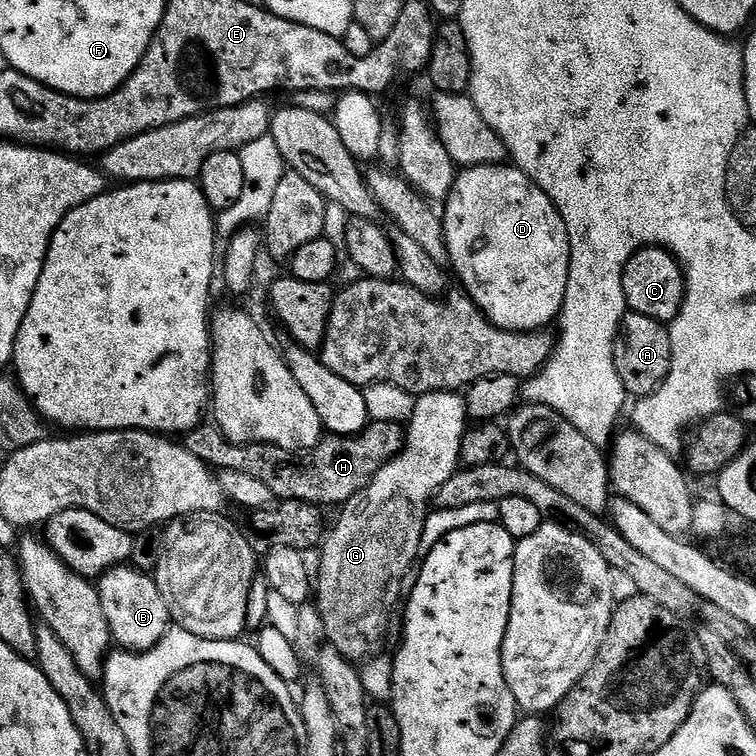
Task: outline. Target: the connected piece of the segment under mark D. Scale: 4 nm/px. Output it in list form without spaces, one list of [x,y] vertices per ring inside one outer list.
[[[507,163],[483,164],[477,168],[463,169],[457,175],[456,184],[443,205],[442,219],[451,271],[454,273],[454,276],[454,271],[456,271],[456,276],[460,279],[461,286],[464,287],[461,289],[474,301],[477,308],[487,316],[492,324],[497,324],[498,327],[505,328],[511,332],[535,332],[547,329],[549,327],[548,323],[551,320],[553,323],[559,317],[560,311],[564,309],[566,286],[570,278],[570,258],[572,257],[570,254],[570,238],[566,234],[566,222],[562,222],[562,214],[558,214],[554,202],[550,202],[548,195],[522,169],[509,166]]]

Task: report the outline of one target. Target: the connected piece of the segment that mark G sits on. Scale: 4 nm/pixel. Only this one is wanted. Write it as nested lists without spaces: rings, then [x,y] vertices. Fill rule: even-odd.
[[[453,390],[453,391],[450,391],[450,392],[427,392],[426,395],[419,397],[419,399],[416,400],[416,409],[413,412],[411,419],[408,420],[407,424],[406,424],[406,439],[405,439],[405,441],[402,445],[402,450],[400,451],[400,453],[398,453],[398,455],[396,455],[395,458],[388,461],[387,464],[384,464],[383,467],[381,467],[379,469],[379,471],[376,472],[375,477],[374,477],[371,484],[367,484],[365,486],[365,488],[362,489],[362,491],[360,491],[357,494],[356,497],[354,497],[353,500],[350,500],[350,501],[348,501],[347,504],[343,505],[341,512],[344,512],[344,513],[341,514],[340,521],[338,521],[337,524],[336,524],[336,529],[334,529],[333,532],[332,532],[332,529],[331,529],[331,531],[329,531],[327,533],[326,539],[323,541],[322,551],[324,550],[324,553],[322,553],[321,556],[320,556],[320,576],[319,576],[319,572],[318,572],[318,579],[315,581],[315,584],[314,584],[314,596],[315,596],[315,599],[317,599],[317,598],[320,599],[320,620],[321,620],[322,623],[324,623],[324,636],[325,636],[326,639],[328,639],[328,640],[325,640],[325,641],[327,641],[327,643],[331,647],[336,648],[338,650],[338,652],[340,654],[342,654],[344,657],[346,657],[348,660],[352,661],[352,663],[362,664],[362,663],[365,663],[367,660],[372,660],[372,659],[375,659],[377,657],[378,652],[375,652],[375,650],[372,649],[372,648],[364,648],[364,649],[361,650],[360,640],[384,640],[388,636],[388,627],[390,627],[391,624],[392,624],[392,611],[395,610],[396,603],[398,603],[399,600],[400,600],[400,595],[402,595],[401,596],[401,600],[402,600],[402,597],[405,595],[405,592],[406,592],[406,584],[405,584],[405,588],[404,588],[404,579],[407,578],[408,571],[410,571],[412,567],[413,567],[412,571],[413,571],[413,569],[415,569],[417,567],[418,557],[421,555],[420,543],[422,543],[423,540],[424,540],[424,523],[426,523],[427,520],[428,520],[428,504],[429,504],[429,508],[430,508],[430,505],[433,503],[433,500],[434,500],[436,493],[439,492],[440,488],[444,485],[444,483],[446,483],[446,481],[448,481],[451,478],[451,476],[453,476],[453,474],[461,467],[460,451],[462,450],[462,438],[464,437],[464,433],[465,433],[466,429],[469,427],[469,424],[470,424],[470,417],[468,415],[468,406],[467,406],[465,397],[463,395],[461,395],[461,393],[459,391]]]

